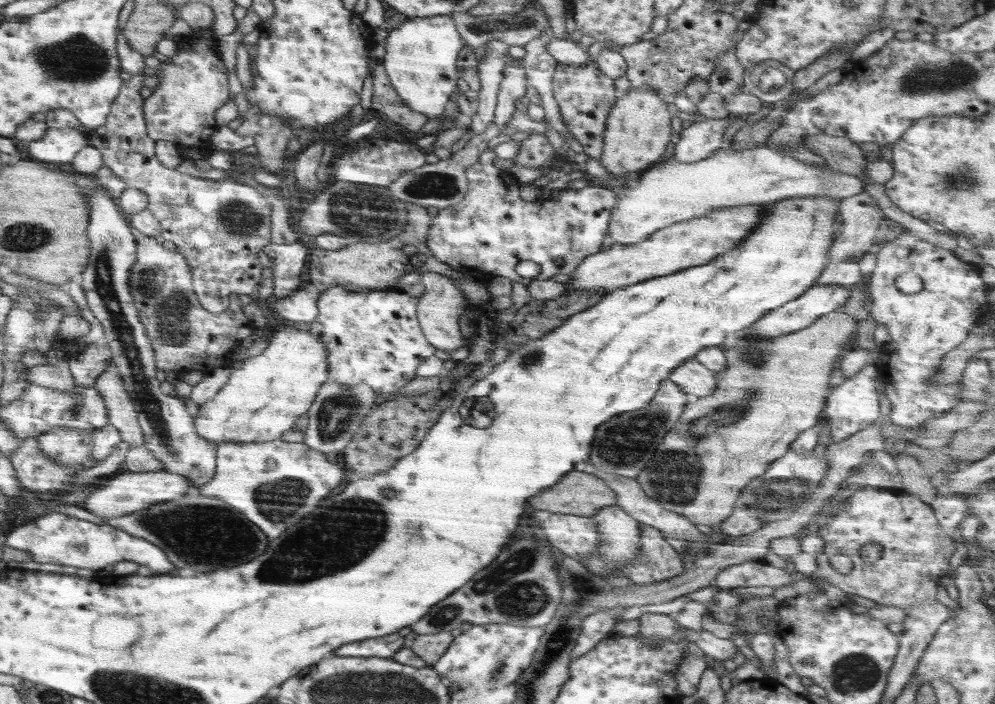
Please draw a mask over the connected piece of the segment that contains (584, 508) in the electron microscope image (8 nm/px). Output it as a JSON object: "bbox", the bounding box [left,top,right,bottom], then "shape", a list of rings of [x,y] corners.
{"bbox":[528,471,616,517],"shape":[[[572,471],[564,475],[552,488],[546,488],[538,496],[528,500],[534,508],[549,513],[572,513],[593,517],[600,508],[616,506],[616,493],[604,480],[585,471]]]}

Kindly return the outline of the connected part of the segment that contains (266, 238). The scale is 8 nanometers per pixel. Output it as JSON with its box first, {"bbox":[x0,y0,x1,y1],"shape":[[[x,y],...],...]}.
{"bbox":[46,75,271,313],"shape":[[[131,75],[131,79],[124,81],[123,88],[118,98],[111,106],[110,115],[102,128],[87,129],[74,117],[74,113],[66,108],[48,110],[46,124],[50,128],[70,128],[81,130],[84,136],[88,136],[88,142],[94,148],[102,152],[103,166],[110,168],[115,176],[120,176],[126,186],[138,188],[144,191],[148,198],[148,209],[158,219],[162,232],[161,241],[170,240],[176,244],[176,252],[184,256],[190,270],[192,270],[193,289],[200,301],[200,305],[211,313],[219,313],[229,306],[229,296],[247,294],[255,296],[256,288],[262,278],[264,267],[258,259],[258,252],[262,252],[271,240],[271,212],[270,202],[254,187],[246,183],[239,183],[232,178],[222,178],[219,181],[194,177],[164,167],[154,153],[155,141],[147,134],[146,118],[143,117],[143,104],[146,100],[140,95],[144,86],[146,75]]]}

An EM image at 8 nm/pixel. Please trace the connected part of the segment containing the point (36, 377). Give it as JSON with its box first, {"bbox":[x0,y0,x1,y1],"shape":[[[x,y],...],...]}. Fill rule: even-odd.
{"bbox":[25,361,75,392],"shape":[[[64,361],[57,365],[36,366],[26,368],[25,377],[35,386],[44,386],[45,388],[54,388],[61,392],[73,392],[75,381],[69,371],[68,362]]]}

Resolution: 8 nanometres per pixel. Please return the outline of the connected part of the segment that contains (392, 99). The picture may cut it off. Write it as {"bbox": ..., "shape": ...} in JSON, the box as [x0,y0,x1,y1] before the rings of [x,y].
{"bbox":[371,64,429,134],"shape":[[[377,64],[373,71],[373,90],[371,114],[379,121],[392,121],[407,129],[407,133],[413,134],[429,122],[427,116],[413,111],[406,106],[399,94],[394,90],[385,68]]]}

